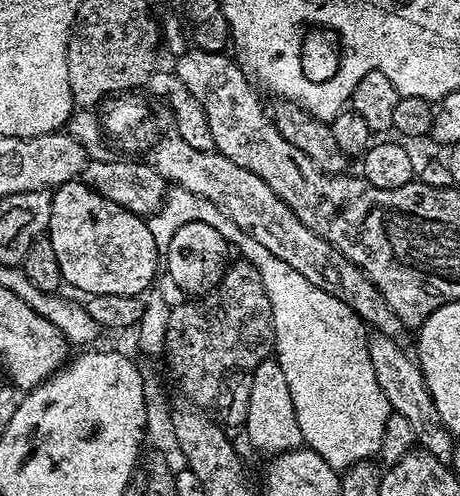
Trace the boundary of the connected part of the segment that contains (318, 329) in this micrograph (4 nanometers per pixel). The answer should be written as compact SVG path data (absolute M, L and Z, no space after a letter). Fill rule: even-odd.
M171 187L159 211L147 221L162 252L167 251L179 227L192 221L205 222L214 226L235 251L236 248L240 251L237 253L243 259L256 267L258 274L262 274L272 307L272 325L276 331L274 359L286 374L303 443L337 470L372 460L380 451L386 418L393 411L386 394L382 394L382 386L378 386L378 378L374 378L366 328L354 309L326 290L318 290L314 282L306 282L294 266L286 266L282 258L274 258L262 242L254 242L220 208L184 188Z

